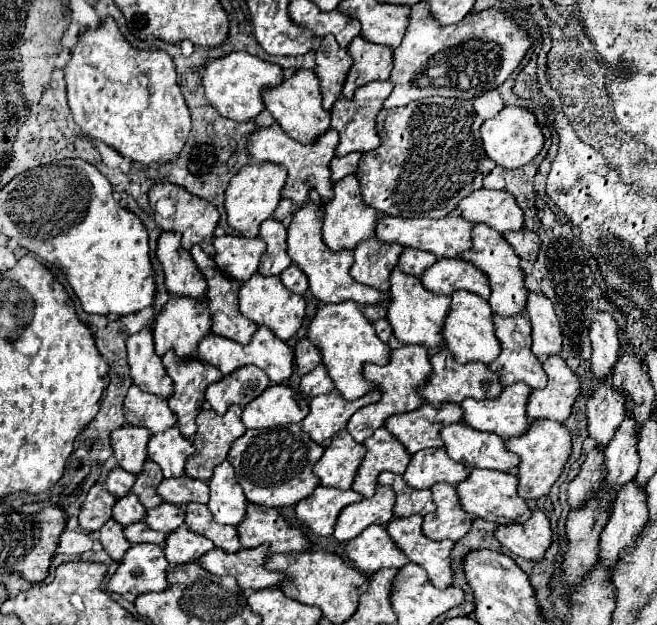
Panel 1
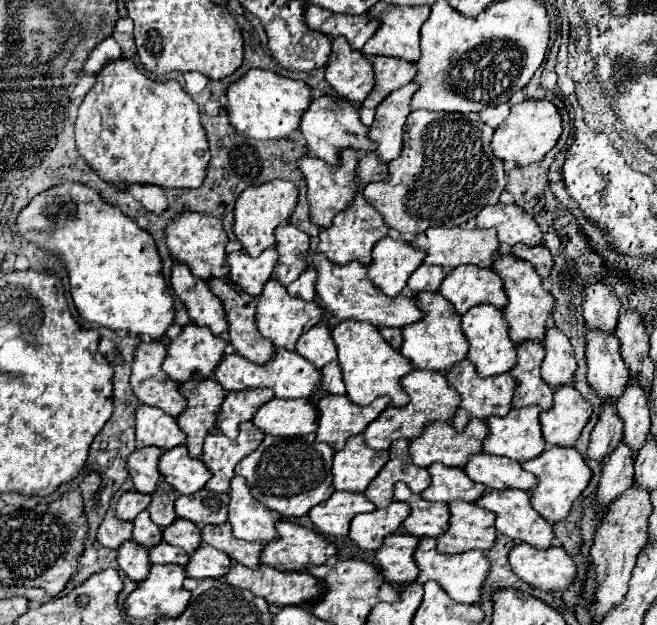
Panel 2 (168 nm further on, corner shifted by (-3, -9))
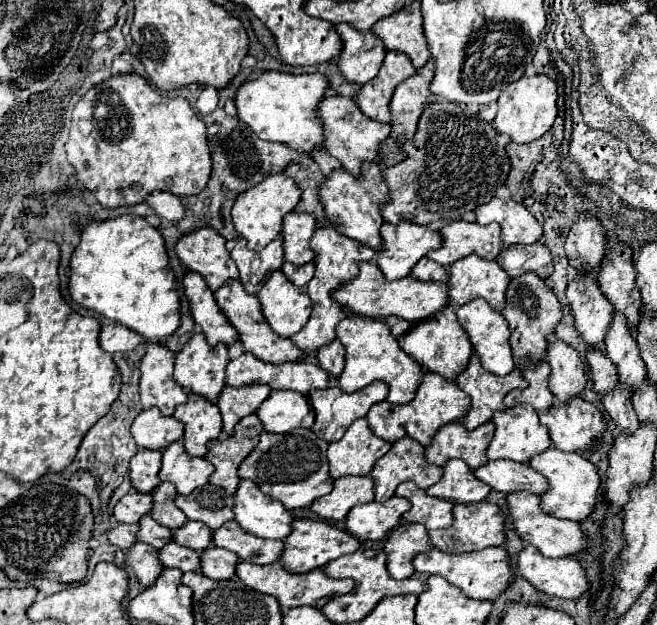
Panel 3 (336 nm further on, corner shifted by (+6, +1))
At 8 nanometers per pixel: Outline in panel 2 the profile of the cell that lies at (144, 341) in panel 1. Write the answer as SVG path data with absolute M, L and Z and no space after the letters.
M160 340L140 342L134 352L130 384L142 404L152 404L170 416L178 416L186 408L186 400L178 392L178 384L160 368L164 356L166 346Z

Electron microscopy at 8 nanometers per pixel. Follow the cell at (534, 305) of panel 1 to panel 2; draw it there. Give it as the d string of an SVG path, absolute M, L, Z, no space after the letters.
M548 328L542 344L546 350L542 364L544 382L550 386L568 384L576 370L576 360L574 360L574 348L568 342L566 334L560 332L558 328Z

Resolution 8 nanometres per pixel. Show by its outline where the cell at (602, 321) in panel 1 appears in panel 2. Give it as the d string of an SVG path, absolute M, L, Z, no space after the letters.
M590 280L584 290L584 320L588 330L602 330L606 334L616 330L620 316L618 298L600 282Z

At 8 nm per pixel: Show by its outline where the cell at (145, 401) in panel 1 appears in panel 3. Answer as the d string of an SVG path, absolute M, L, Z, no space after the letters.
M157 408L143 410L131 428L131 434L141 450L165 450L171 442L183 438L183 422L165 418Z

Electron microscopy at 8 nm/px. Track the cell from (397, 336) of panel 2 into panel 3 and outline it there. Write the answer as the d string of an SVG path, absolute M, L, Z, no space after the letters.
M391 316L391 318L385 318L385 322L389 324L389 328L391 328L391 334L393 334L395 338L399 338L401 334L405 334L405 332L411 328L411 324L409 324L407 320L403 320L403 318L395 318L395 316Z

